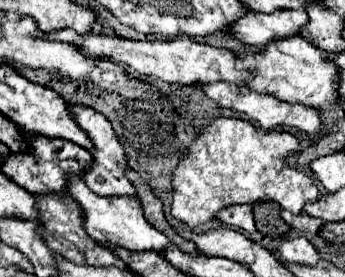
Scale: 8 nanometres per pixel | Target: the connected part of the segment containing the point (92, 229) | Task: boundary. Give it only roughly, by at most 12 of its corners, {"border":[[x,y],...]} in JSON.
{"border":[[80,176],[66,192],[96,242],[132,252],[172,244],[132,196],[96,196]]}

